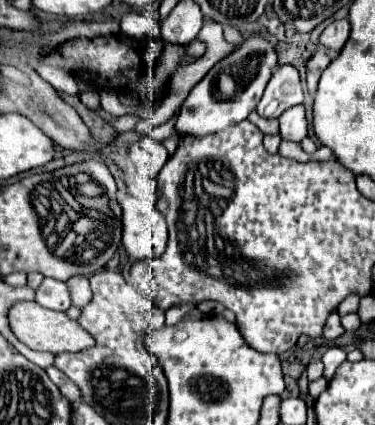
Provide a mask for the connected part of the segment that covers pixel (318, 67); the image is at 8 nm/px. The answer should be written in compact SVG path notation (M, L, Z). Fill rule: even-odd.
M317 47L317 51L309 57L309 61L307 61L307 89L311 95L315 95L317 81L329 63L331 63L331 57L321 47Z

